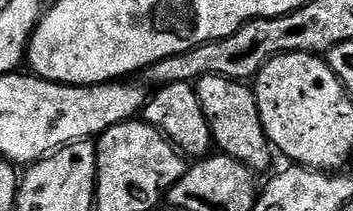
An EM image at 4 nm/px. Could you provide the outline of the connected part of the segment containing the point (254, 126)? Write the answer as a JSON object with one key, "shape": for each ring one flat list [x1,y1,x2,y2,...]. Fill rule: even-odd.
{"shape":[[210,75,196,80,195,86,203,117,207,117,207,125,211,129,214,148,220,154,231,156,254,173,267,170,273,163,275,148,263,129,257,97,252,86,236,79]]}

